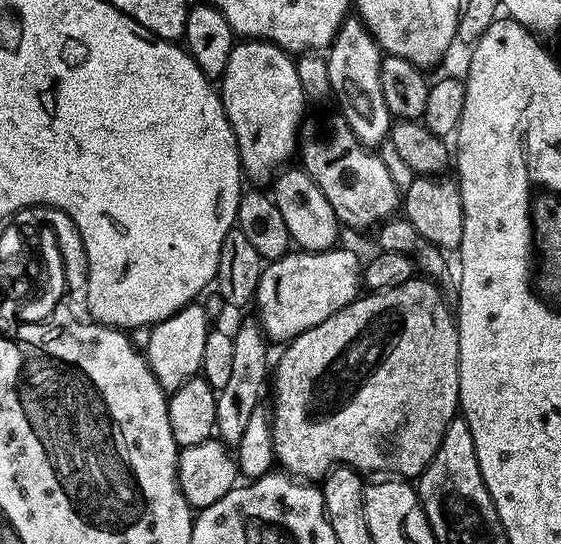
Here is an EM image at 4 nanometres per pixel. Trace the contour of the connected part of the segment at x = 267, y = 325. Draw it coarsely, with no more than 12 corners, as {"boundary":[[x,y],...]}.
{"boundary":[[292,250],[264,267],[253,308],[290,342],[357,299],[361,260]]}

